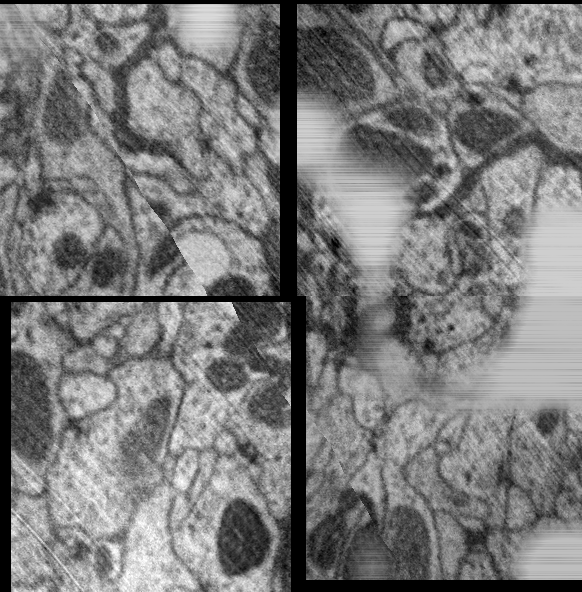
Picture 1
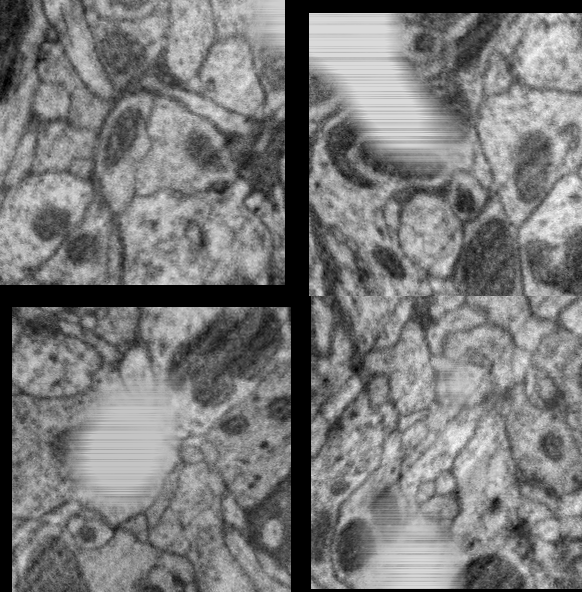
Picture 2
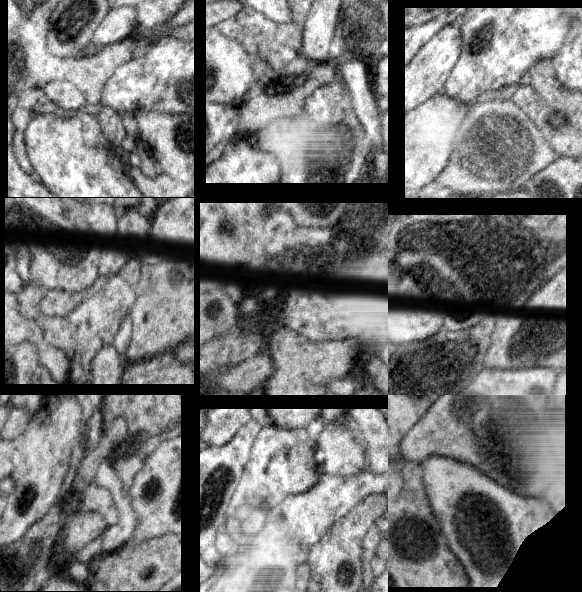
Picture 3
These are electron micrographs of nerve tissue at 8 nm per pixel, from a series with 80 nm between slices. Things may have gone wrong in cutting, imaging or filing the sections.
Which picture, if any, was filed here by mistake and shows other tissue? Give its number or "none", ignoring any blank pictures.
none

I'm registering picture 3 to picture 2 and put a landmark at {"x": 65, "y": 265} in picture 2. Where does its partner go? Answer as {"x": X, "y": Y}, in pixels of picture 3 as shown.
{"x": 167, "y": 139}

